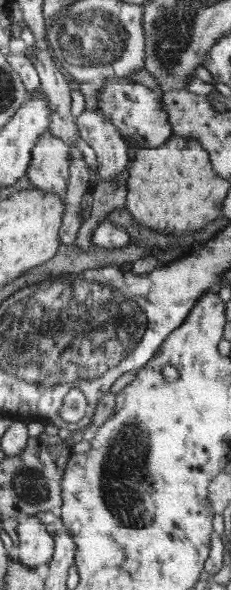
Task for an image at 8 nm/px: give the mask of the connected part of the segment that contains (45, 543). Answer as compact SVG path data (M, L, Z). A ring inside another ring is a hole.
M37 514L31 515L20 520L16 531L19 535L16 559L33 570L44 572L56 549L56 541L47 533L45 523Z

